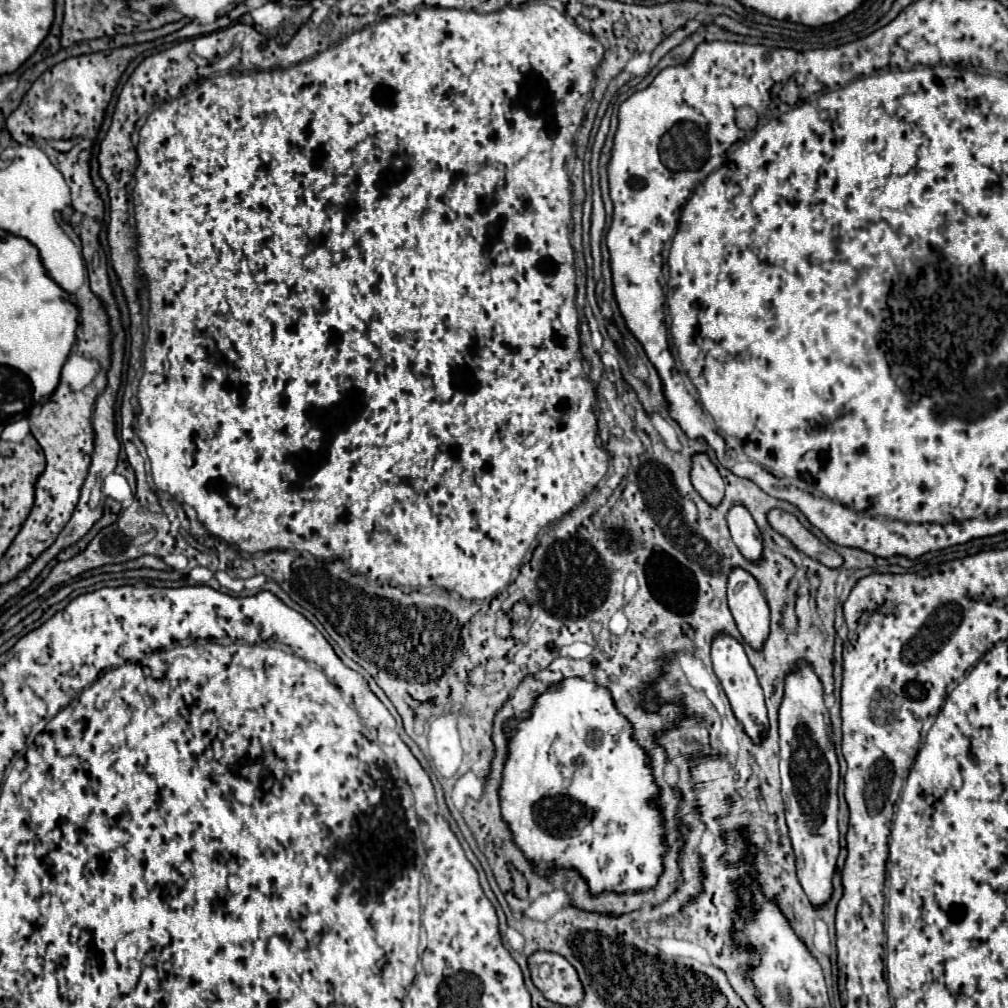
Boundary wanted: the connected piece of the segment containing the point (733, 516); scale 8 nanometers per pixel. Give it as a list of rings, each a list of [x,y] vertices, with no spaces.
[[[733,505],[727,511],[727,525],[733,535],[735,545],[747,559],[759,559],[761,557],[761,533],[751,517],[751,513],[743,505]]]

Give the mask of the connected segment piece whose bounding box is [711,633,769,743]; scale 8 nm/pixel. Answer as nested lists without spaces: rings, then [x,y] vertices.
[[[717,633],[715,639],[713,639],[713,645],[711,645],[711,659],[713,659],[713,671],[715,671],[717,679],[721,681],[723,689],[725,689],[725,693],[729,697],[729,703],[733,707],[735,717],[745,727],[745,733],[755,743],[759,743],[761,735],[765,735],[765,727],[769,723],[767,723],[763,691],[761,691],[761,687],[757,683],[757,677],[755,677],[755,671],[753,671],[747,655],[743,651],[743,645],[735,637],[731,637],[729,633]]]

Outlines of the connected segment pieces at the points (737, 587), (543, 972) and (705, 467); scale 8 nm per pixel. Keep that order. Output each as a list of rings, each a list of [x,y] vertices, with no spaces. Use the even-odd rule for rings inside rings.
[[[733,567],[727,581],[727,601],[743,639],[753,649],[761,649],[769,635],[769,607],[757,579],[745,569]]]
[[[535,951],[527,957],[531,979],[545,999],[559,1005],[573,1005],[581,1001],[581,983],[575,969],[557,953]]]
[[[695,453],[691,457],[691,483],[707,503],[721,503],[725,489],[723,479],[713,461],[707,457],[707,453]]]

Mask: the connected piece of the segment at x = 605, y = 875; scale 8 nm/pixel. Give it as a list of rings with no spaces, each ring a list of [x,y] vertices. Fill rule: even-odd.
[[[565,679],[565,683],[561,683],[559,687],[551,687],[551,691],[543,693],[531,715],[527,719],[523,719],[517,727],[517,733],[511,739],[511,753],[509,759],[505,763],[505,771],[503,771],[503,785],[501,785],[501,813],[503,819],[509,823],[517,845],[521,847],[521,851],[525,851],[525,855],[529,855],[529,859],[533,859],[535,863],[541,863],[541,867],[545,867],[545,875],[551,873],[551,869],[555,865],[559,867],[573,867],[577,869],[585,881],[589,883],[589,889],[593,893],[601,893],[601,891],[643,891],[643,889],[651,889],[661,873],[661,855],[663,855],[663,845],[661,845],[661,835],[663,835],[663,827],[659,823],[659,813],[649,807],[649,799],[657,795],[657,785],[653,785],[651,781],[651,771],[645,767],[645,755],[641,751],[641,747],[637,747],[637,743],[631,737],[631,725],[617,713],[617,709],[613,707],[611,695],[609,691],[605,691],[605,687],[587,681],[587,679]]]

